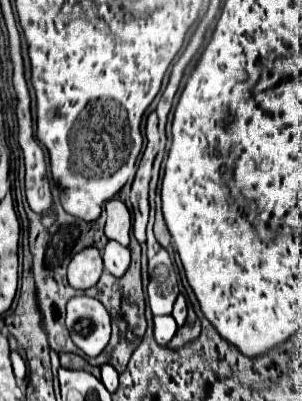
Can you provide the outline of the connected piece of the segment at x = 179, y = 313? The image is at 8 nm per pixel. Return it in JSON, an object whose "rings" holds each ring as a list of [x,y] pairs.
{"rings":[[[179,295],[177,301],[175,301],[175,307],[173,307],[173,319],[177,321],[177,325],[181,327],[185,323],[185,317],[187,317],[187,305],[185,305],[185,297]]]}

